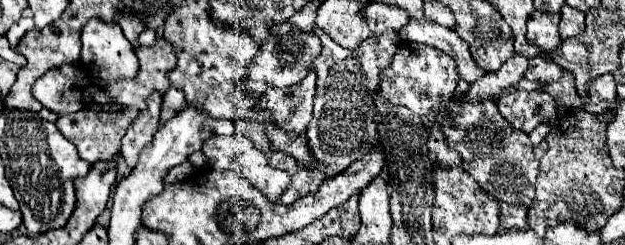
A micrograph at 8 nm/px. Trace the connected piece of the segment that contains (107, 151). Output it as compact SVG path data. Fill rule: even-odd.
M92 104L78 112L60 116L56 126L68 140L72 140L78 146L80 158L94 164L100 160L112 160L120 152L120 140L136 116L138 116L136 108L128 108L120 104Z

